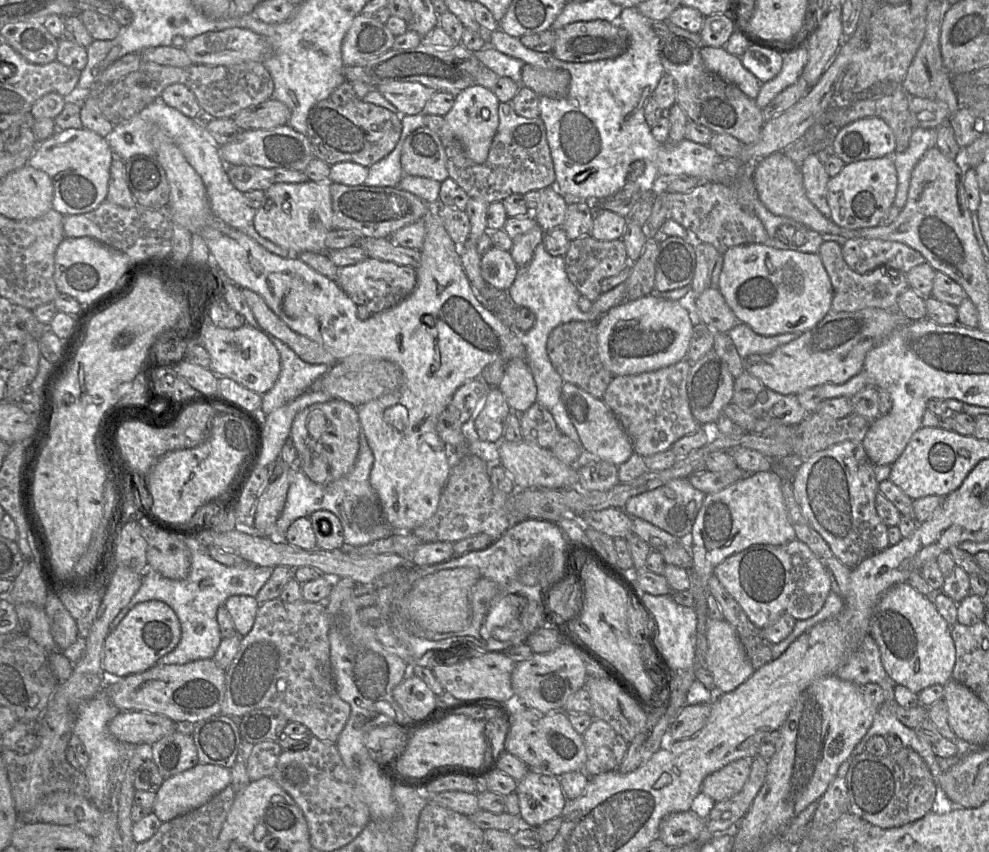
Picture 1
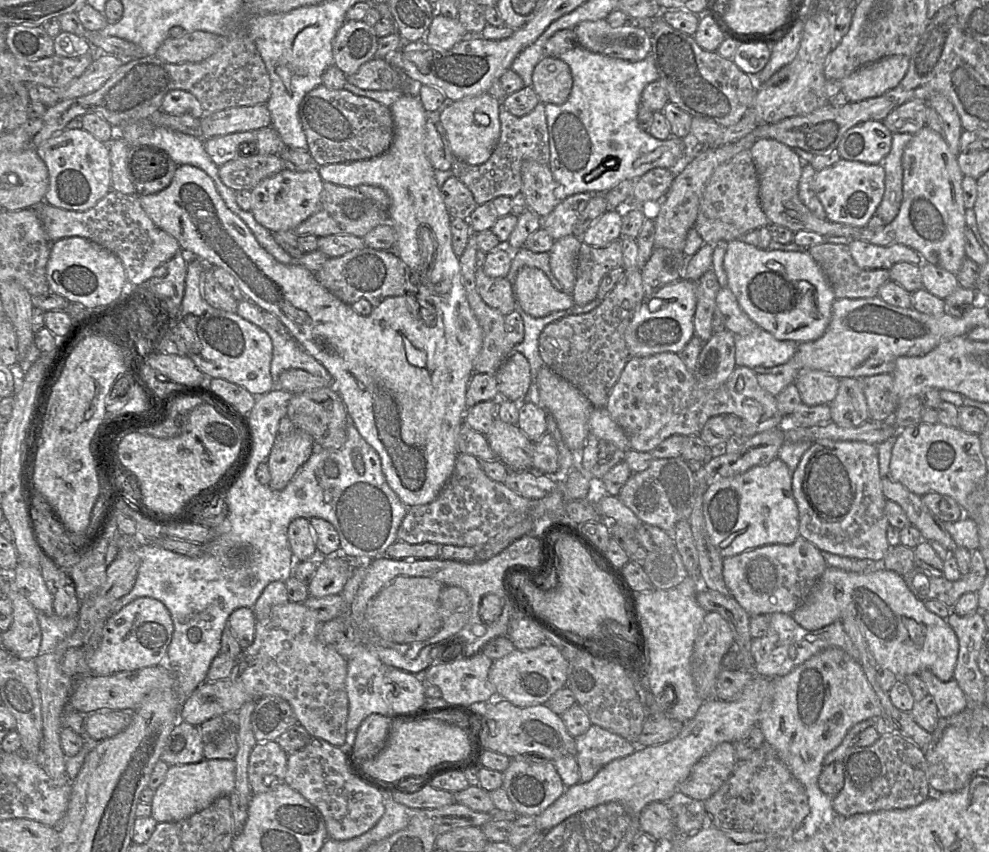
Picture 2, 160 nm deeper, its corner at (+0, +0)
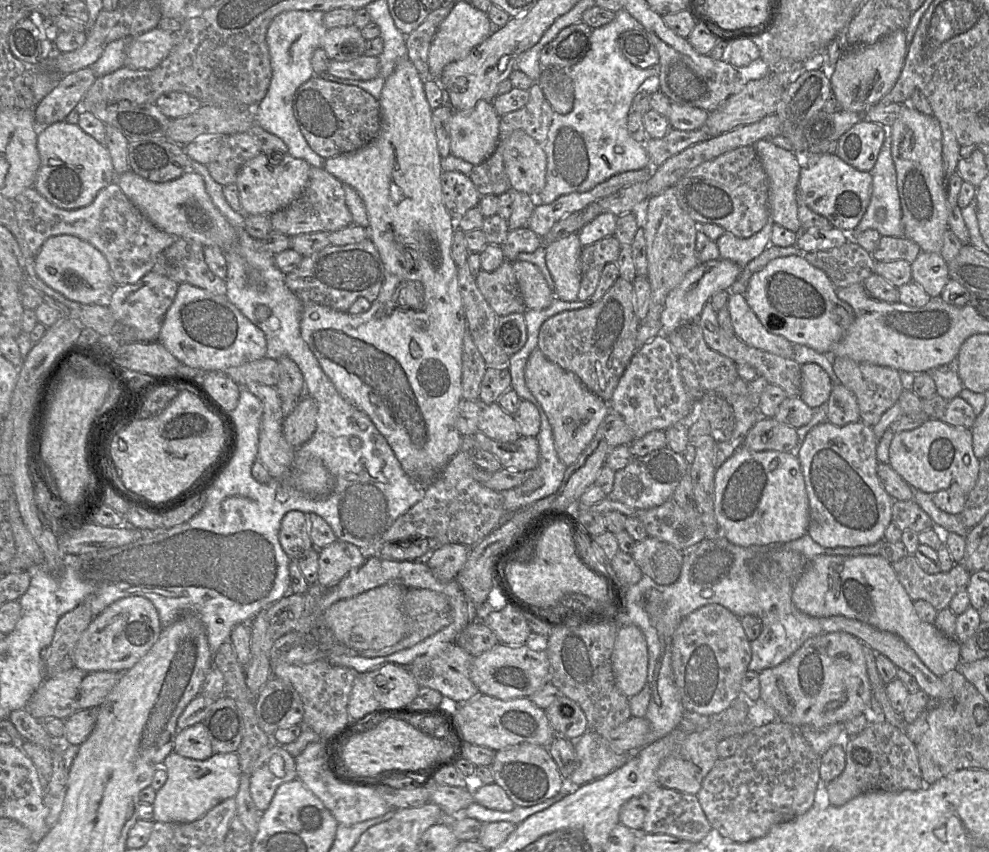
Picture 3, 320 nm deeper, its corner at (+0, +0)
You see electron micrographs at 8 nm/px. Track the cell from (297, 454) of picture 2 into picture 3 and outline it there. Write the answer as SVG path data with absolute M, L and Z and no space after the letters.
M304 395L294 411L283 421L283 434L295 449L311 439L316 430L317 405L308 395Z

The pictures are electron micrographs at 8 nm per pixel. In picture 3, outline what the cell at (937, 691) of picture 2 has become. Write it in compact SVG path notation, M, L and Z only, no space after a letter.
M844 616L820 617L818 620L823 632L846 632L855 636L863 644L870 646L877 654L885 655L898 668L912 675L920 689L926 692L930 698L939 699L941 697L942 682L940 677L929 670L916 652L900 636L887 631L881 631L867 623Z

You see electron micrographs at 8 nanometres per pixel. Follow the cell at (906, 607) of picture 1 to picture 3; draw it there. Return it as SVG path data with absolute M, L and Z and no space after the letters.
M819 555L809 560L794 582L792 602L811 617L844 616L900 636L938 677L958 669L961 663L961 643L918 617L892 564L881 555Z

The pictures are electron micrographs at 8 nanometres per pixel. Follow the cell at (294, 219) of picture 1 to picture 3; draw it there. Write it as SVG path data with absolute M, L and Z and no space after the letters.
M261 152L244 164L238 173L236 185L242 210L246 215L271 215L290 205L305 190L311 165L289 154L266 154Z

